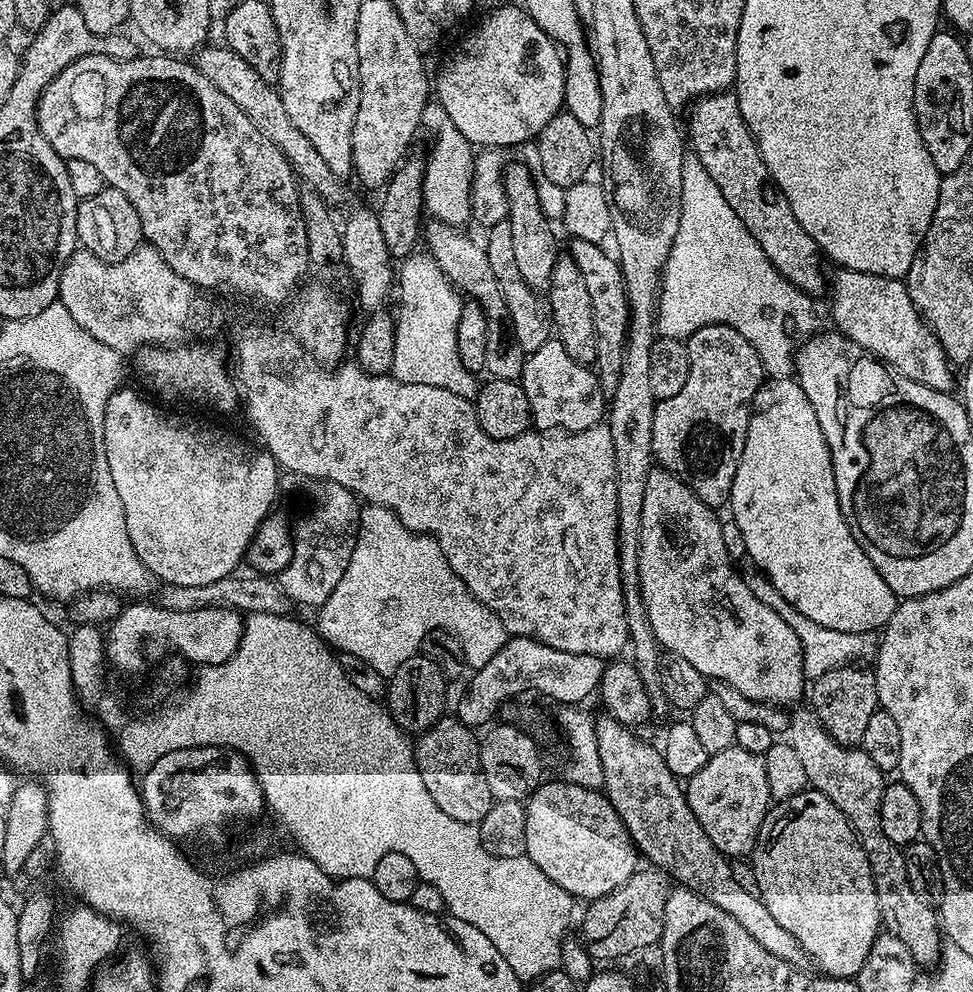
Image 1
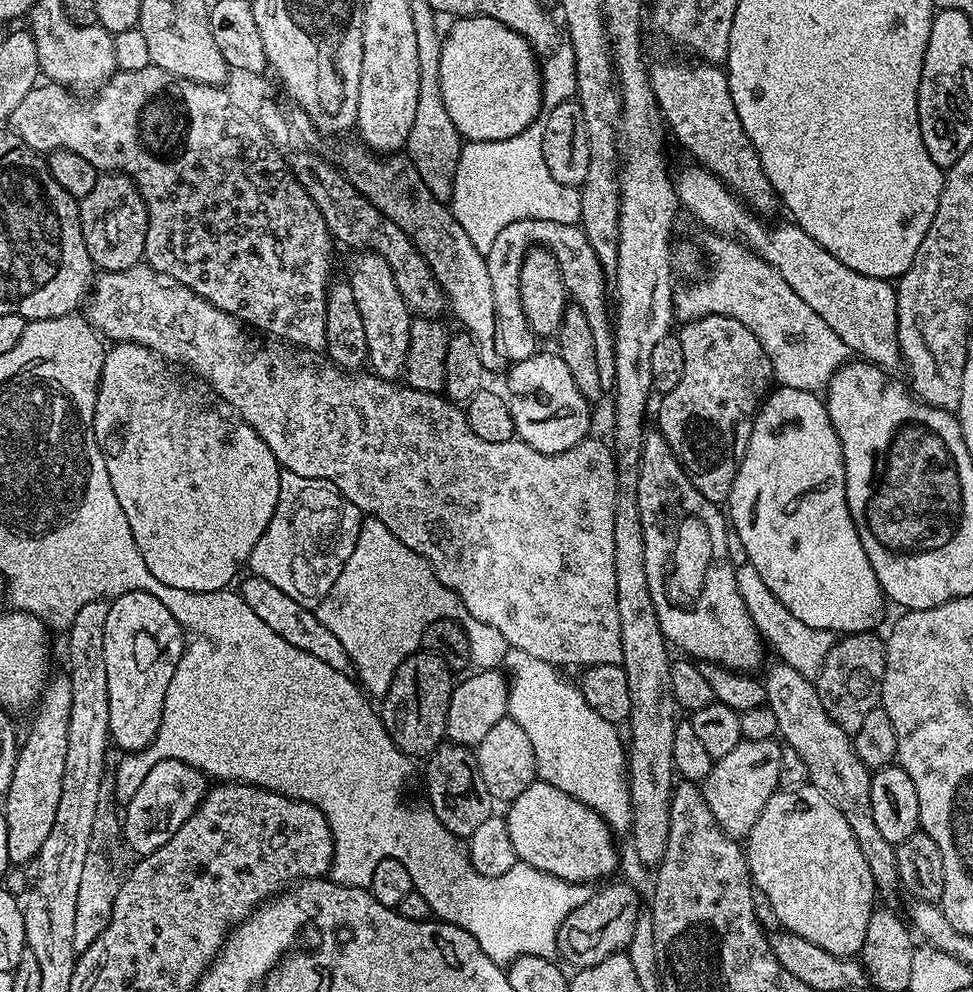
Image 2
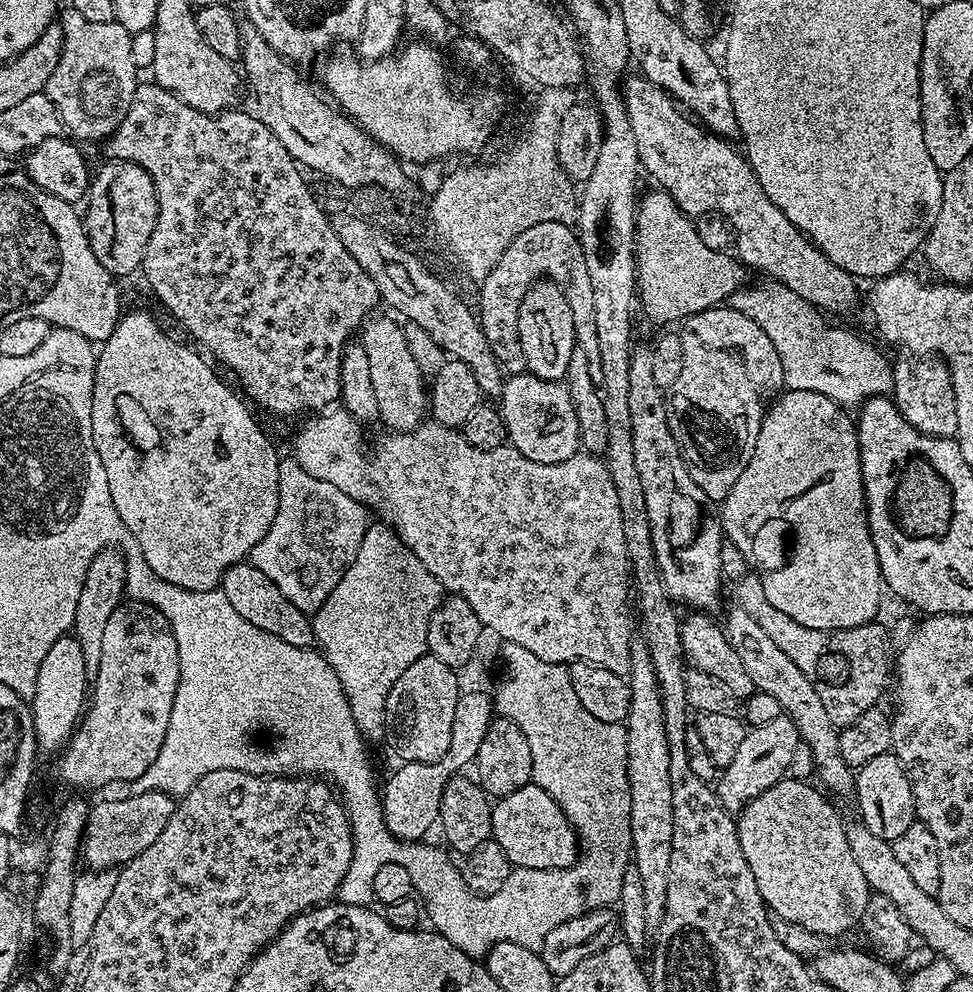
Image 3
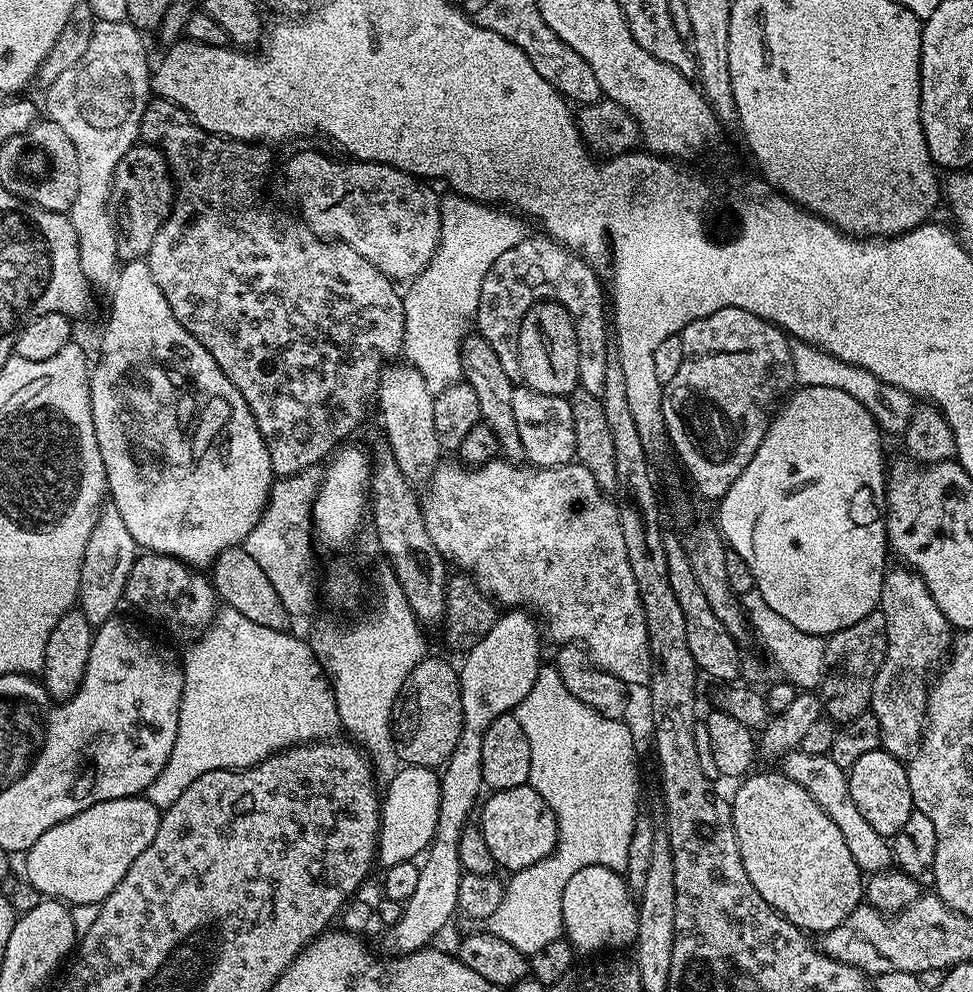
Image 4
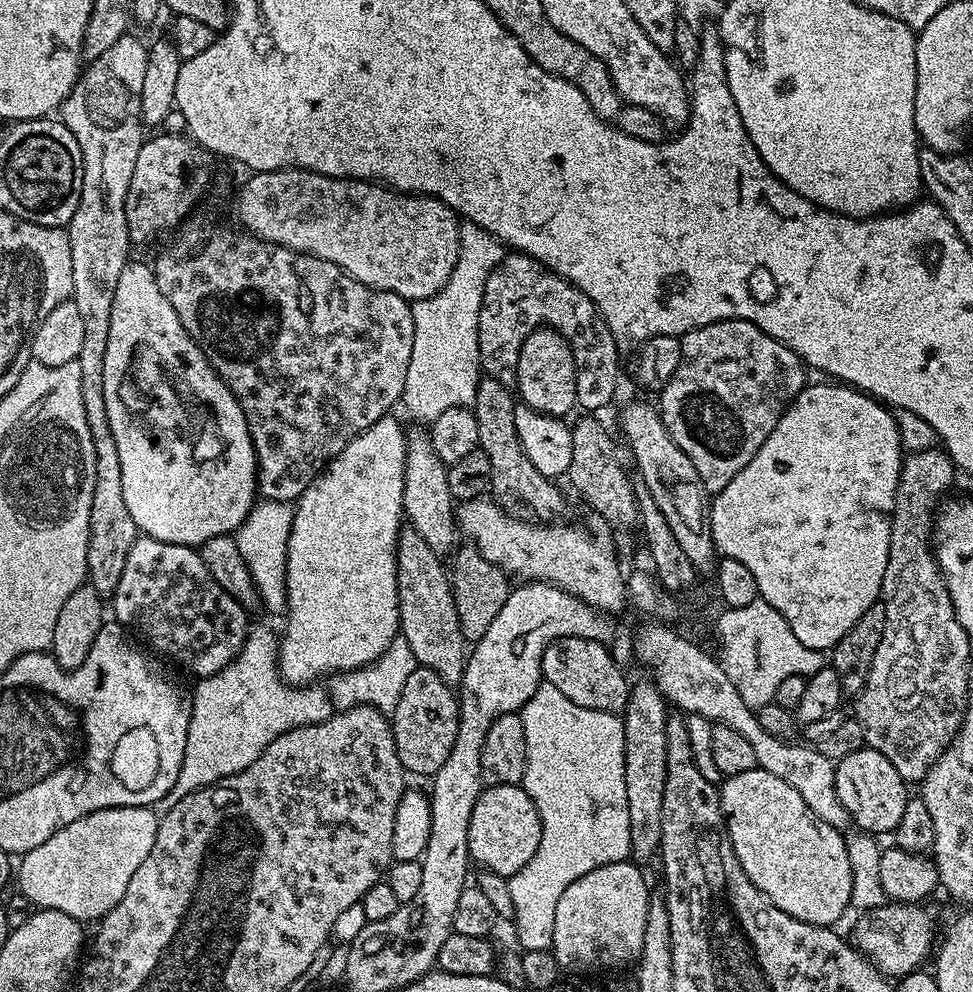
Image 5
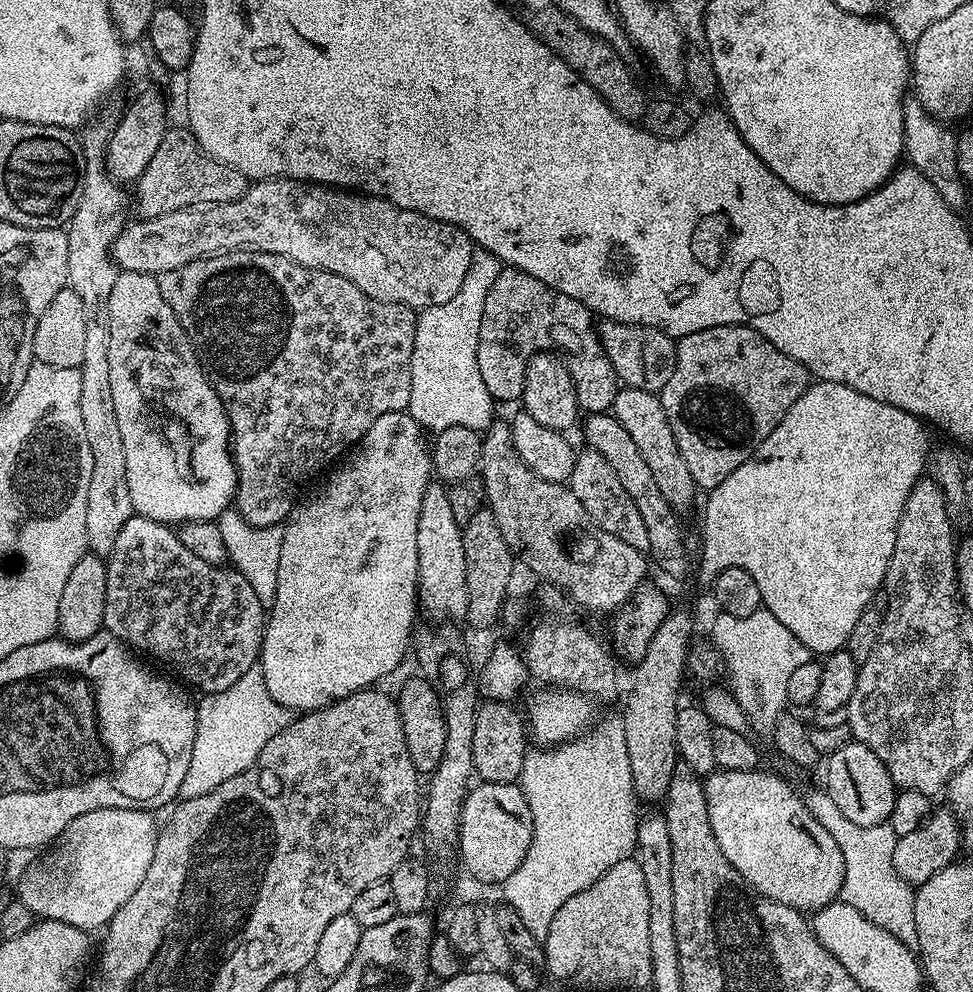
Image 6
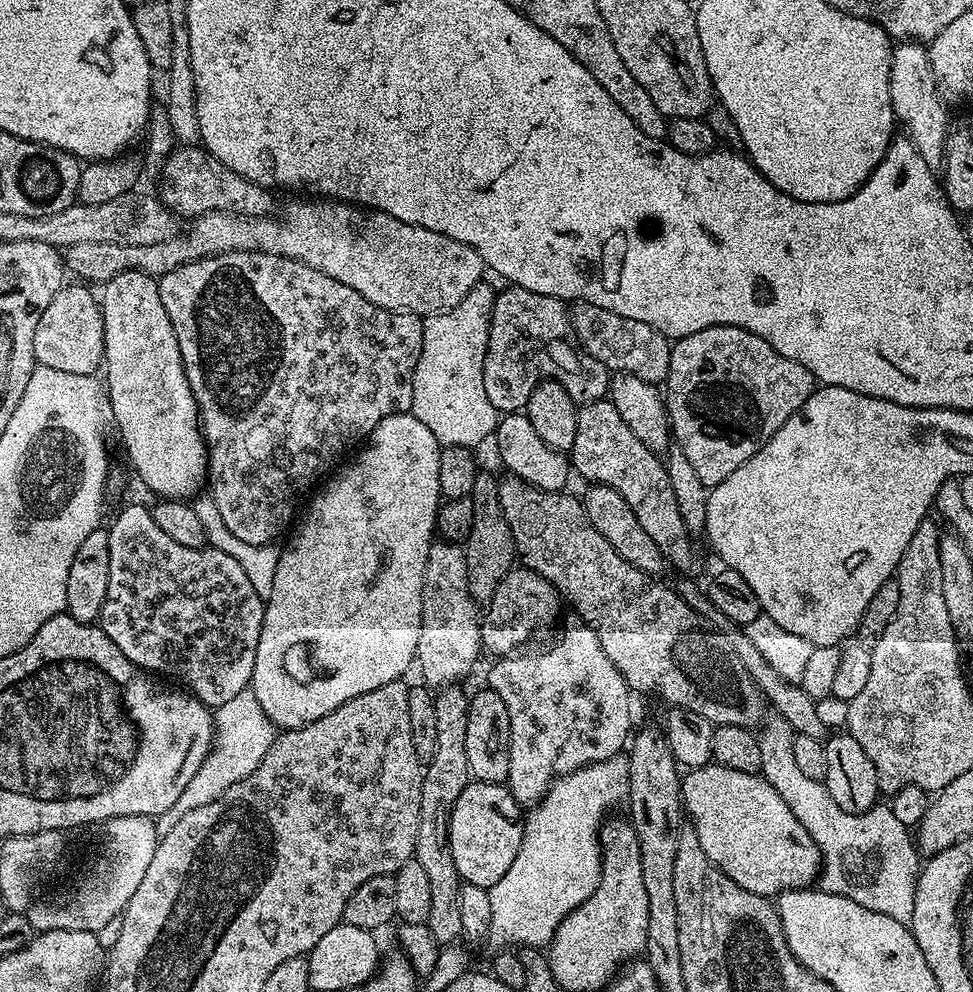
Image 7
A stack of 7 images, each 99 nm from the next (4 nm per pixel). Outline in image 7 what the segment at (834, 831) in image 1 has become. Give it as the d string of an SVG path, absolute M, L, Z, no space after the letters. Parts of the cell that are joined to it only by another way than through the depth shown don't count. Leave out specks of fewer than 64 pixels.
M718 763L707 764L701 768L693 768L683 773L680 782L680 799L683 811L690 819L690 826L698 834L698 842L706 854L706 858L716 868L721 868L726 875L742 890L750 890L750 894L779 897L782 892L794 892L799 888L812 888L817 883L822 857L814 838L794 818L794 810L782 802L782 794L770 786L763 775L730 770Z

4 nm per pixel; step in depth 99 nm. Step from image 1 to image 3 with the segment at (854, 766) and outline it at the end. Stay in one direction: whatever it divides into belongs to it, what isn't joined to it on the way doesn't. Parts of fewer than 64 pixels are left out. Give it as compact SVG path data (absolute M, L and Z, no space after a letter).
M733 603L731 607L728 617L722 620L722 627L730 646L738 650L738 659L750 674L750 682L754 682L756 691L771 694L778 701L778 706L782 706L784 715L789 716L798 726L801 741L810 746L810 754L814 754L816 759L815 775L820 776L819 783L829 793L837 792L840 796L851 797L856 786L854 770L843 761L842 754L839 753L840 733L822 706L816 680L802 674L802 670L790 662L788 655L771 640L770 634L766 634L766 630L762 630L762 626L758 626L758 622L754 622L754 618L750 618L750 614L742 610L740 604Z

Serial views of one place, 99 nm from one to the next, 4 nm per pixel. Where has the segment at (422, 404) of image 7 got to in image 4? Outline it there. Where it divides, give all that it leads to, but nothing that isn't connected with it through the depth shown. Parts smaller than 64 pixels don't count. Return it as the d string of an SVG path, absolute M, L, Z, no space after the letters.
M455 194L445 195L440 202L440 245L436 247L434 258L430 258L430 262L426 266L426 270L422 275L417 276L415 280L407 285L406 291L403 293L404 297L404 347L402 349L402 356L407 363L411 364L412 368L422 376L422 382L426 382L428 389L432 393L446 390L452 384L461 383L464 371L462 370L462 346L464 340L470 335L470 329L474 324L474 317L478 310L478 298L482 294L482 282L486 278L486 274L490 270L490 266L494 266L494 262L498 262L498 258L502 258L502 254L506 254L506 250L514 250L514 246L518 246L518 242L522 242L526 235L524 229L525 221L519 215L513 214L511 211L505 210L500 206L493 206L490 204L481 204L478 200L468 200L465 196L458 196Z

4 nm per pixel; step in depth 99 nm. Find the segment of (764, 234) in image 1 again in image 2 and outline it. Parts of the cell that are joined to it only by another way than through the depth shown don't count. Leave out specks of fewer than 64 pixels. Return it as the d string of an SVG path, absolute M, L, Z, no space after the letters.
M680 60L651 61L648 77L656 105L660 107L660 115L667 131L692 155L691 159L708 172L713 172L719 180L733 192L753 213L768 218L778 208L778 194L772 188L770 178L762 170L762 162L746 134L742 130L742 118L738 118L738 110L734 110L734 98L730 98L728 74L723 67L707 62L683 64Z

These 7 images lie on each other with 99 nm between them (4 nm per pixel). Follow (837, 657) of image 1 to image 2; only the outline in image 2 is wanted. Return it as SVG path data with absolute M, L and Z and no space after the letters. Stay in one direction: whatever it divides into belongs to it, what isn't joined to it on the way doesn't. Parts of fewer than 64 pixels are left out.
M755 563L739 565L736 568L736 581L738 594L742 594L742 602L746 602L746 610L750 610L750 616L754 618L754 624L767 645L776 650L780 655L777 657L783 663L794 666L794 670L798 670L798 674L802 674L807 680L815 681L820 675L820 667L824 665L826 654L830 654L832 645L838 639L837 633L806 626L806 622L794 618L794 614L790 614L790 610L786 610L786 606L782 606L782 602L774 598L765 573Z

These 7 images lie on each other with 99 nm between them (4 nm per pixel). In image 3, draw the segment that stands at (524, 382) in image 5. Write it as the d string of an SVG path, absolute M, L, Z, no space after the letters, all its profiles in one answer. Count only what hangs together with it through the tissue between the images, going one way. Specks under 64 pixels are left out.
M547 278L535 280L526 290L526 294L522 298L522 306L518 306L518 338L522 342L524 368L532 375L543 380L559 381L563 381L567 377L570 358L578 347L574 310L570 310L570 302L566 302L566 294L562 294L562 290L552 280Z

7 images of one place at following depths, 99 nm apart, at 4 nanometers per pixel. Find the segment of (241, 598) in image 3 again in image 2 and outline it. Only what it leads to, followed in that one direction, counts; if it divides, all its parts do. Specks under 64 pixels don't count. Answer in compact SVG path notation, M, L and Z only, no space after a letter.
M245 575L239 584L238 591L246 606L250 606L250 610L254 610L254 614L258 614L258 618L262 618L262 622L266 622L266 626L270 626L270 630L278 634L278 638L286 638L290 646L298 646L298 650L314 654L314 658L326 662L326 666L334 666L334 670L346 673L353 671L352 659L348 657L346 650L342 650L342 642L338 642L338 638L334 638L334 634L330 634L330 630L322 626L313 609L294 602L294 598L282 594L282 590L274 586L274 582L266 582L266 578L261 576Z

